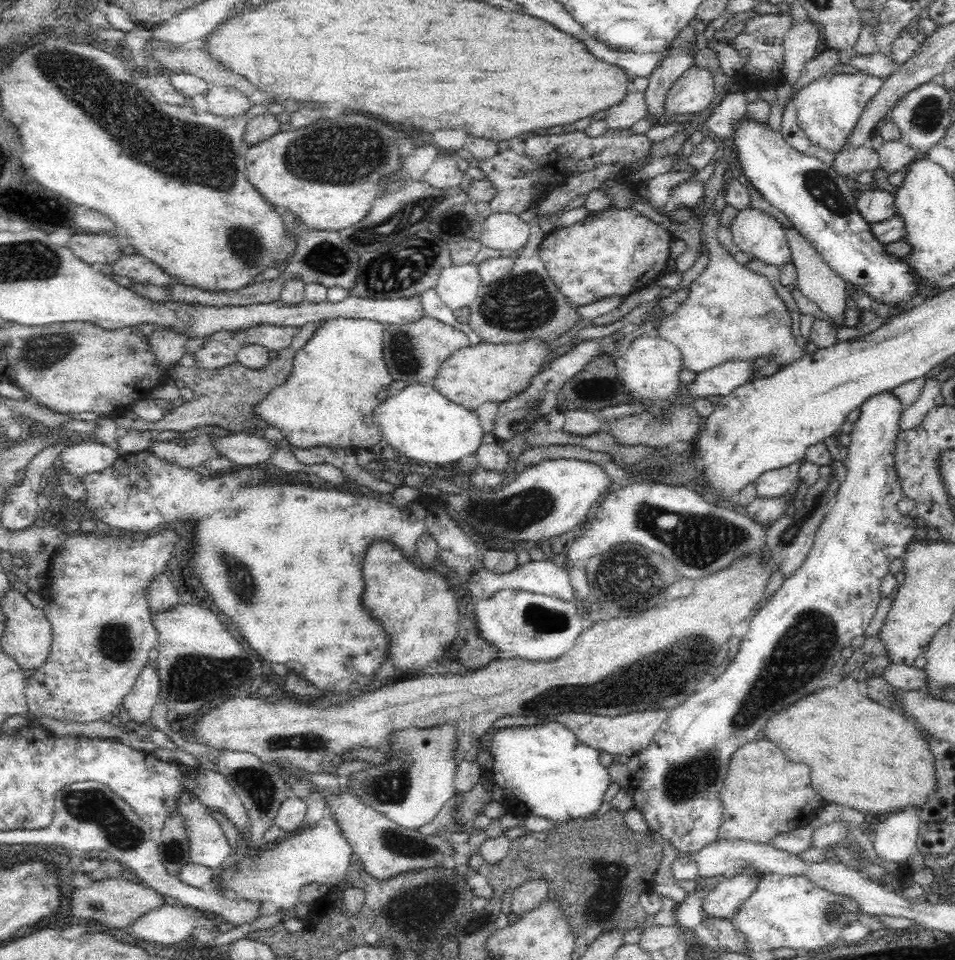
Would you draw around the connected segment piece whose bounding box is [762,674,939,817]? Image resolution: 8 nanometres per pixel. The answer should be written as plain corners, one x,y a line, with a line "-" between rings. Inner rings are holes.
852,674
836,687
818,688
814,692
777,713
762,731
784,751
792,762
803,762
810,768
811,784
824,803
835,802
840,806
858,812
880,813
885,817
890,813
902,812
906,808
920,808
930,802
930,795
938,791
936,775
936,755
932,753
926,733
922,733
915,722
901,712
882,706
871,700
863,691
857,675

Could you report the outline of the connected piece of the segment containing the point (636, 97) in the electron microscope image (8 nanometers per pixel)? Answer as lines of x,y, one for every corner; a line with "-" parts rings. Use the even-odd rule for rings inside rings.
631,89
624,102
618,106
612,106
606,110
607,130
622,130
631,128
638,120
642,120
646,114
646,101
642,92

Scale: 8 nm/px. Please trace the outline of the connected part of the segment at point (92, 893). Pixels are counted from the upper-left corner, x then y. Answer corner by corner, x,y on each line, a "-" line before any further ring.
122,877
96,880
84,888
74,888
68,894
70,914
78,920
108,926
108,928
125,929
146,911
158,907
160,903
170,901
166,896
159,895
152,887
144,886
142,882
131,882

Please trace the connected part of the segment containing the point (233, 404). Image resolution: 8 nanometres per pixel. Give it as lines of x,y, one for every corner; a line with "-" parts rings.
326,320
310,321
308,324
299,327
299,331
293,336
290,346
279,351
275,358
271,358
264,366
259,369
250,369
242,366
238,361
231,362
216,370
198,370
195,368
184,368
183,366
172,365
167,369
167,378
182,380
185,386
193,390
192,400
176,407
172,413
164,415
159,421
148,422
139,419
131,410
127,410
122,415
113,416
119,434
137,430
138,432
166,432
166,430
177,430
188,432
196,426
214,426
226,429
227,432
244,430
244,420
253,417
251,406
259,400
268,396
272,388
280,386
293,369
295,354
316,334
318,328
322,328

